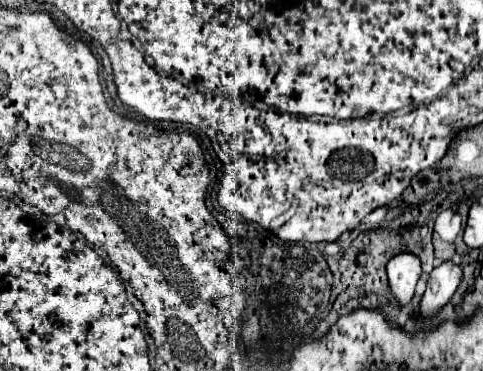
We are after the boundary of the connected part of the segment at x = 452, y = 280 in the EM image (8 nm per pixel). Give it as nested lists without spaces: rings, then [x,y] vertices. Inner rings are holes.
[[[449,260],[439,264],[431,272],[427,290],[421,298],[421,304],[419,304],[421,318],[425,320],[435,318],[443,310],[443,306],[449,302],[449,298],[455,294],[459,282],[461,282],[461,268],[455,262]]]

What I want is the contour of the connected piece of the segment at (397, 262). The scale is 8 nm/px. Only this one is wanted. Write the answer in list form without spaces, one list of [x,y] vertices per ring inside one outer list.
[[[409,252],[397,254],[387,264],[387,276],[391,296],[397,300],[397,304],[405,306],[411,302],[415,294],[415,284],[421,276],[421,262],[417,256]]]

